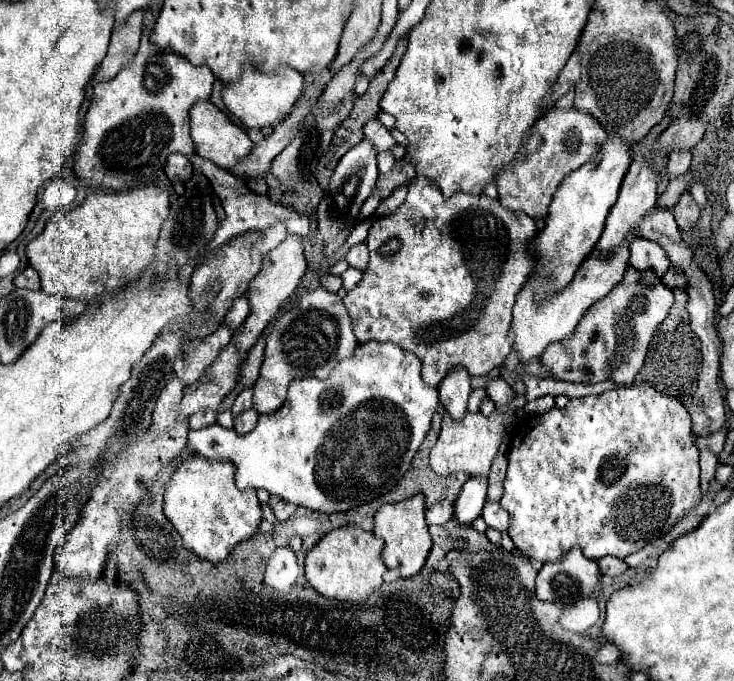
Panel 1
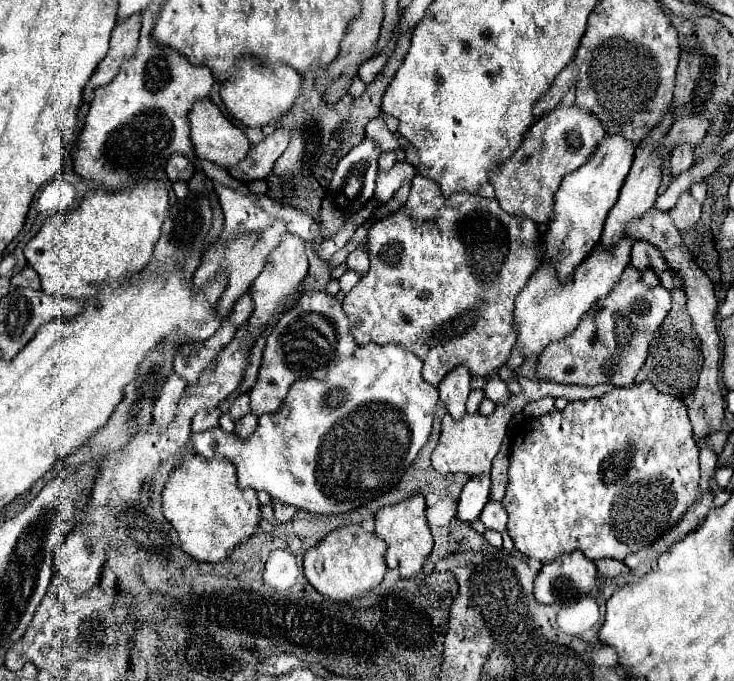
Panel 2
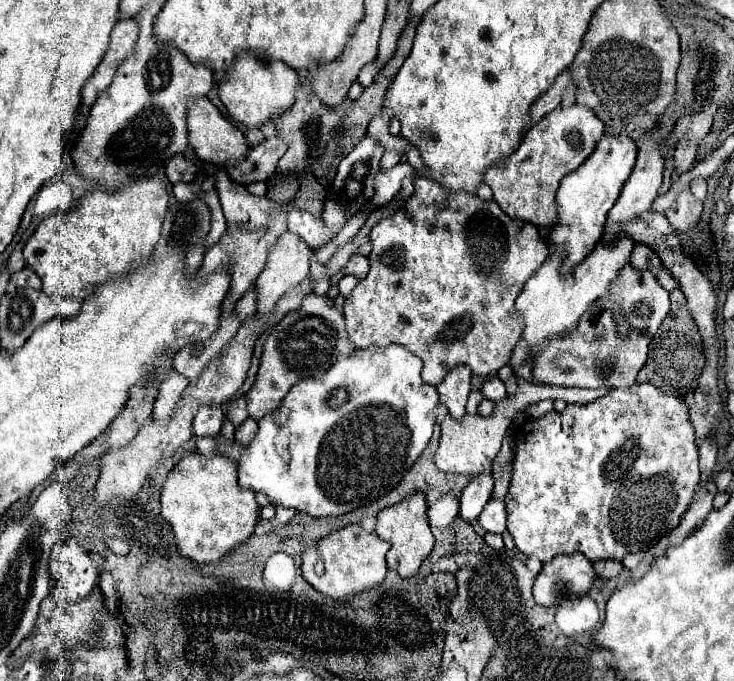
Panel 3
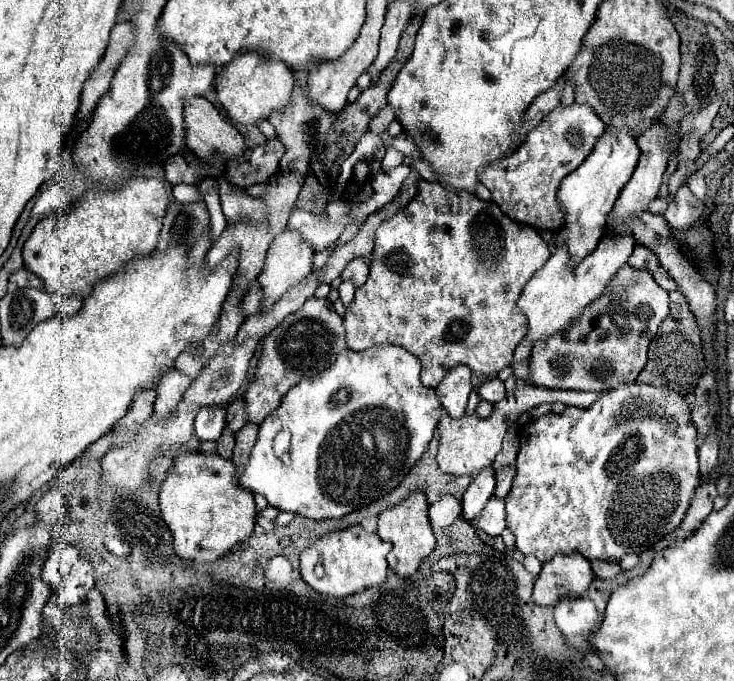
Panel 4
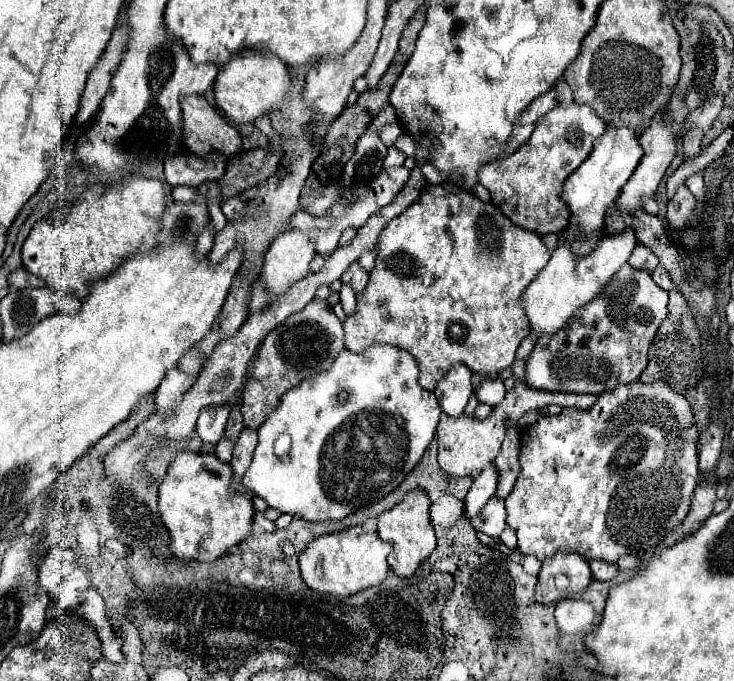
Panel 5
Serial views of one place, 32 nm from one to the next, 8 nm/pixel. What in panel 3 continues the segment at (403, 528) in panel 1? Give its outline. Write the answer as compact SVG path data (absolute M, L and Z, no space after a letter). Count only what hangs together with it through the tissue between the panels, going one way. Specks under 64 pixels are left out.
M414 492L408 498L404 498L400 504L394 504L390 508L384 508L378 514L378 524L376 524L376 534L390 542L392 548L386 554L386 562L388 568L396 570L402 578L410 578L418 572L420 564L424 562L424 558L432 552L434 548L434 536L430 532L430 524L428 524L428 516L426 516L428 504L422 492Z

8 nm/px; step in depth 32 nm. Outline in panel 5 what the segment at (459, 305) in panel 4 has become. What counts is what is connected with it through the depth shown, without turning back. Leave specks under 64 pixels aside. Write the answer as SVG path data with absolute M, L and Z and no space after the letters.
M428 184L426 192L420 196L420 200L408 208L406 212L400 214L400 218L394 218L382 232L380 232L380 252L376 258L376 268L370 272L370 280L366 284L366 290L362 292L362 296L358 296L358 306L356 306L356 314L348 316L348 320L344 322L344 346L350 352L362 352L362 348L368 348L374 340L380 340L384 344L392 344L398 346L406 352L410 352L420 368L420 376L418 376L418 384L424 390L434 390L438 380L450 370L450 366L454 362L466 362L468 368L476 374L482 376L496 376L500 370L510 368L514 362L514 354L520 346L520 342L526 338L528 334L528 318L524 316L524 308L520 308L520 296L524 296L524 288L528 288L528 284L540 274L540 270L548 264L550 260L550 252L544 246L542 238L534 232L526 232L522 228L516 228L504 214L500 208L496 208L494 204L486 204L480 202L472 192L466 192L454 184Z

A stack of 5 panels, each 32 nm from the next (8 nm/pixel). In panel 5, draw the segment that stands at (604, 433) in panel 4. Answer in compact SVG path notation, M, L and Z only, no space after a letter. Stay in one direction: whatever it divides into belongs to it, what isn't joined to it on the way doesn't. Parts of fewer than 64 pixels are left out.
M632 382L626 386L616 386L613 390L602 392L596 400L596 404L588 410L578 408L566 408L558 416L542 416L534 426L528 426L522 430L522 444L520 444L520 476L516 480L514 490L506 498L506 510L508 510L508 526L518 536L518 550L522 554L532 554L538 560L550 558L558 550L570 550L586 560L604 560L604 562L616 562L622 554L642 554L652 548L668 534L674 526L678 526L690 512L690 500L692 492L698 484L698 428L694 422L692 408L688 400L670 390L664 382Z

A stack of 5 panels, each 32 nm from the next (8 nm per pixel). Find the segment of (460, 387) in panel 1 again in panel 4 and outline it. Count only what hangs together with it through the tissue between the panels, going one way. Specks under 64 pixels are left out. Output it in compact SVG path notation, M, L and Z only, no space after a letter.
M458 364L456 368L450 368L448 376L444 376L444 380L436 386L436 396L442 404L442 408L452 418L464 416L464 408L466 408L468 396L472 392L470 376L472 376L470 368Z

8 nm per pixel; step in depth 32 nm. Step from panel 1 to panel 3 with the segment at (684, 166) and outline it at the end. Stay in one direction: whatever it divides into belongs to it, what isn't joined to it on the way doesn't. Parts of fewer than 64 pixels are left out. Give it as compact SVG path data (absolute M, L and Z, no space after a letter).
M678 144L676 152L674 152L674 162L676 162L674 172L688 170L696 162L696 146L694 144Z

